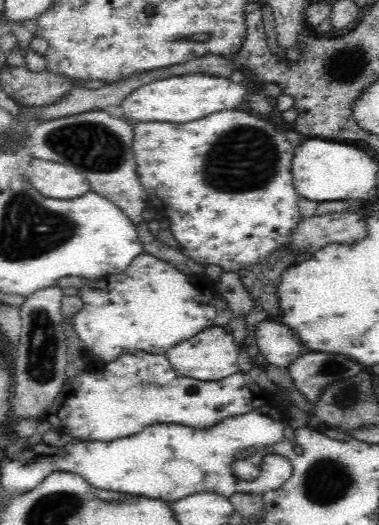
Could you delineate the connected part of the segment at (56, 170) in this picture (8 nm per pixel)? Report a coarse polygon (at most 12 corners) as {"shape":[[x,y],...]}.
{"shape":[[31,159],[22,173],[47,198],[92,191],[69,165]]}

